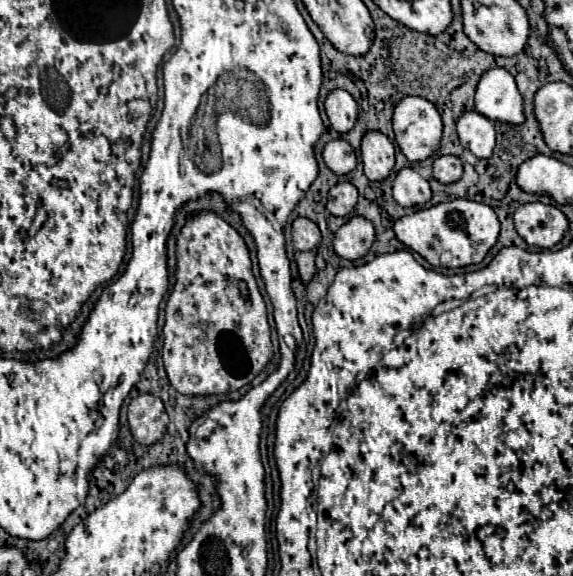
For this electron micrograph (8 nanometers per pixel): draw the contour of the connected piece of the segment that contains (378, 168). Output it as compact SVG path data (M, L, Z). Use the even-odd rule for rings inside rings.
M366 132L362 138L362 164L370 180L386 180L394 170L394 144L382 132Z

